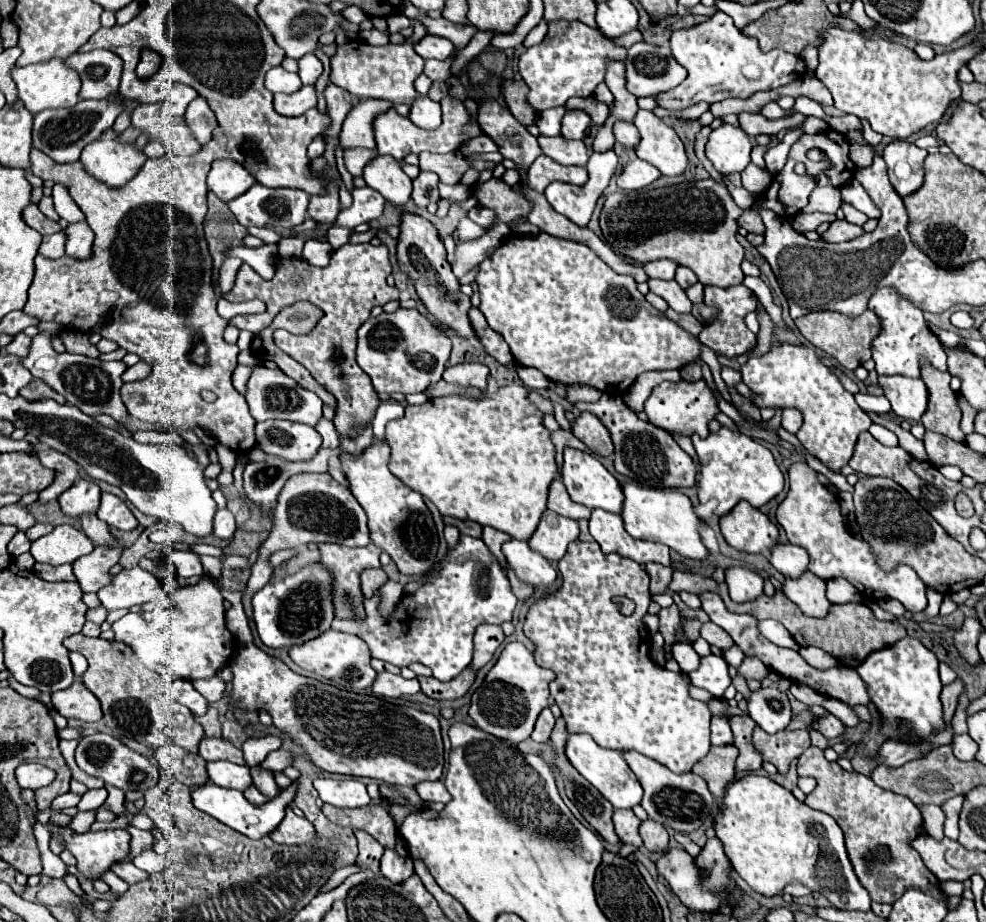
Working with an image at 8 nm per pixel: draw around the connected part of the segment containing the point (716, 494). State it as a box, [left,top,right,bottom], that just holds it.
[691,425,783,517]

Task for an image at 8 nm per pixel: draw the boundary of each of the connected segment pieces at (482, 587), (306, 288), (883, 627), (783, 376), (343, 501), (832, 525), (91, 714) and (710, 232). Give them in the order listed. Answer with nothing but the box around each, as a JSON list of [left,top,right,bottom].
[[331,535,517,681],[223,243,399,435],[667,571,907,667],[741,343,871,473],[243,473,371,617],[777,463,927,613],[53,681,101,723],[599,179,785,327]]

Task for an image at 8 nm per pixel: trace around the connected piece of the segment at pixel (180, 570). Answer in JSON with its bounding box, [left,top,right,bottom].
[169,551,203,577]

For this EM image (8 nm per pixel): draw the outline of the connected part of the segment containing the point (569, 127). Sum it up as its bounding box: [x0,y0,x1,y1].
[561,109,591,139]

